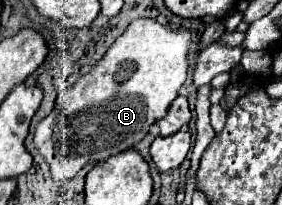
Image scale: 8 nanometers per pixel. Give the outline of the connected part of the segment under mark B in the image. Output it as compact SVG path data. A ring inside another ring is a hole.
M135 19L135 21L127 27L127 31L113 43L113 47L109 47L107 55L105 55L87 75L83 75L73 87L67 89L65 85L57 85L57 103L55 103L55 109L53 109L53 113L47 115L47 117L37 125L37 129L35 129L35 145L37 145L37 149L41 151L41 155L45 157L45 161L49 163L53 177L55 177L57 181L65 183L65 181L69 181L83 165L103 161L103 159L109 157L109 155L115 155L115 153L119 153L119 151L123 151L123 149L129 149L129 147L135 147L135 145L147 135L149 127L151 127L157 119L161 119L161 117L167 115L171 103L179 97L179 89L181 89L181 87L185 85L185 81L187 81L187 53L189 53L189 47L191 47L191 31L189 31L189 29L175 29L175 31L171 31L171 29L163 27L161 23L157 23L155 19Z

